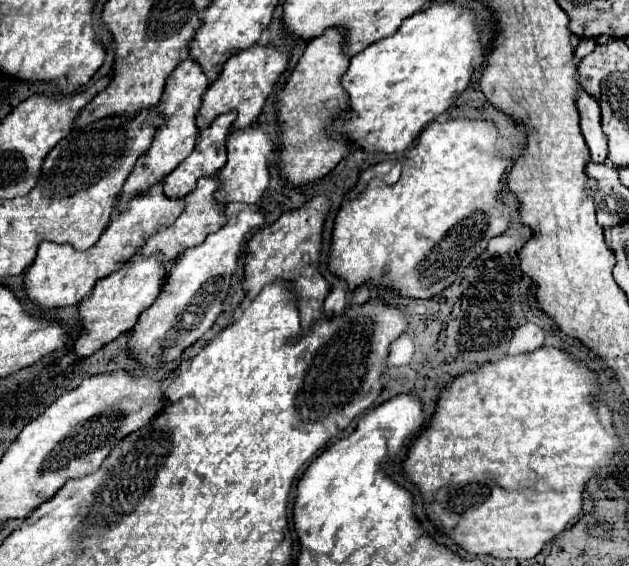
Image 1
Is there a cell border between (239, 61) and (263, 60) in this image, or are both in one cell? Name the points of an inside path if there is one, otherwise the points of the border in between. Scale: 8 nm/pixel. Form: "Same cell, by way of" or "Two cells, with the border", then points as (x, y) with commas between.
Same cell, by way of (251, 59)

